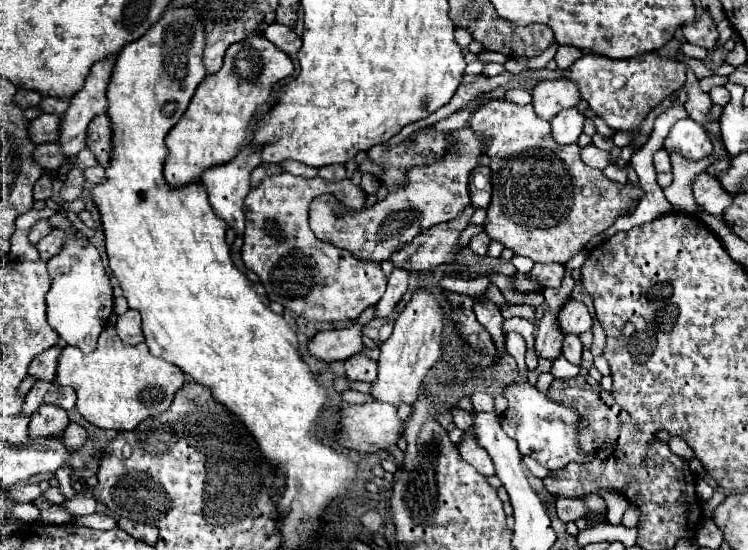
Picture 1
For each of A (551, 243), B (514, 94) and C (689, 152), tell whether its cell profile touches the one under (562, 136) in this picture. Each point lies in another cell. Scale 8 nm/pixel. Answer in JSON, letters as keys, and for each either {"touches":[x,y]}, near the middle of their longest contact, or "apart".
{"A":{"touches":[555,139]},"B":"apart","C":"apart"}

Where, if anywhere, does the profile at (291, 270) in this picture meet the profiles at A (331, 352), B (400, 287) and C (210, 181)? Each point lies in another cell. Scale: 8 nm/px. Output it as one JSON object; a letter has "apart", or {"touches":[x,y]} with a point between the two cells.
{"A":{"touches":[363,311]},"B":{"touches":[383,293]},"C":{"touches":[243,210]}}

